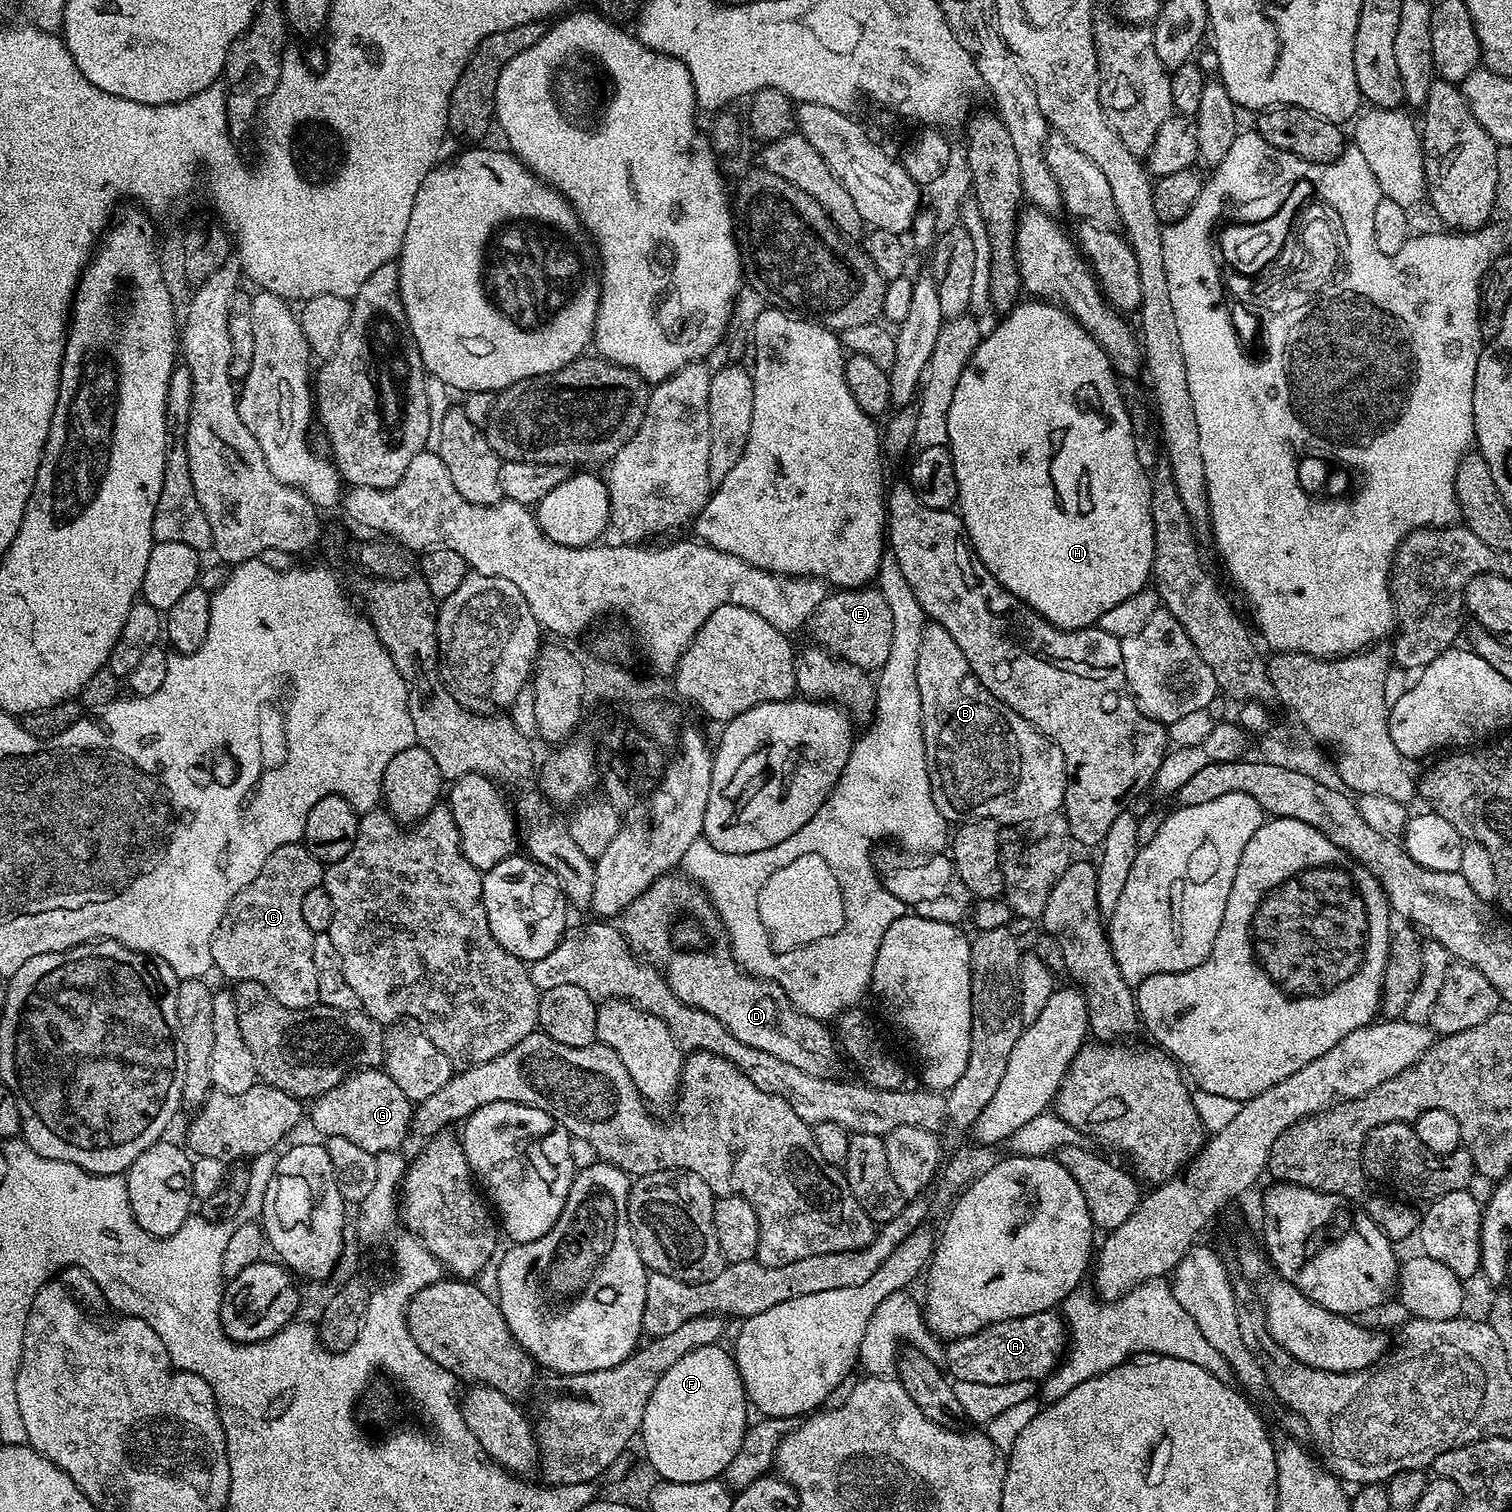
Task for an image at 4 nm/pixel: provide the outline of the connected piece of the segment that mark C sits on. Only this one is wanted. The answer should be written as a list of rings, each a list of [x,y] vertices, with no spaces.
[[[303,843],[287,844],[276,848],[270,858],[262,866],[258,878],[250,882],[230,902],[222,922],[218,922],[218,930],[214,930],[212,939],[212,962],[215,971],[221,972],[231,982],[249,980],[258,982],[282,1006],[291,1008],[315,1008],[320,1004],[318,996],[318,975],[314,966],[314,934],[310,926],[302,919],[302,898],[311,888],[321,887],[324,868],[320,861],[310,854]]]

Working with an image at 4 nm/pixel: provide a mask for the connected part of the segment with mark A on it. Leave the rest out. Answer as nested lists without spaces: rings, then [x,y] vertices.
[[[1055,1311],[1003,1320],[975,1332],[973,1336],[951,1341],[946,1348],[946,1368],[955,1379],[967,1382],[1039,1382],[1060,1363],[1069,1340],[1065,1321]]]

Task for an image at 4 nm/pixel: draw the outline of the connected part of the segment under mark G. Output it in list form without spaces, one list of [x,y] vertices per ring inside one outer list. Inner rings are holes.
[[[361,1068],[349,1071],[338,1086],[311,1101],[312,1124],[324,1138],[346,1138],[354,1146],[370,1153],[394,1152],[403,1149],[404,1139],[410,1136],[413,1101],[398,1090],[394,1078],[380,1068]]]

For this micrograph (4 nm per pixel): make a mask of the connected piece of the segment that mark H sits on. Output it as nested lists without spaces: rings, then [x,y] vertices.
[[[1028,298],[1023,302],[1017,303],[1011,312],[1003,317],[1004,320],[992,333],[985,335],[978,347],[974,350],[972,357],[966,362],[966,370],[962,370],[962,378],[958,378],[958,386],[954,389],[954,398],[950,401],[950,414],[946,418],[946,430],[948,431],[947,450],[954,458],[954,478],[958,478],[958,515],[964,522],[964,529],[968,531],[968,539],[972,541],[972,548],[978,554],[978,558],[994,574],[994,578],[1010,594],[1014,594],[1023,604],[1030,605],[1036,613],[1044,620],[1048,620],[1055,628],[1071,630],[1074,628],[1087,628],[1095,625],[1110,606],[1118,606],[1118,602],[1126,602],[1128,596],[1133,596],[1139,592],[1145,591],[1152,575],[1152,563],[1156,553],[1156,535],[1154,534],[1154,522],[1152,521],[1152,482],[1149,473],[1144,472],[1144,464],[1140,461],[1140,456],[1136,453],[1136,436],[1137,433],[1131,426],[1131,420],[1128,417],[1128,411],[1121,396],[1122,388],[1118,383],[1118,377],[1108,361],[1107,354],[1094,342],[1090,333],[1079,324],[1067,310],[1060,307],[1055,302],[1041,302],[1036,298]]]

